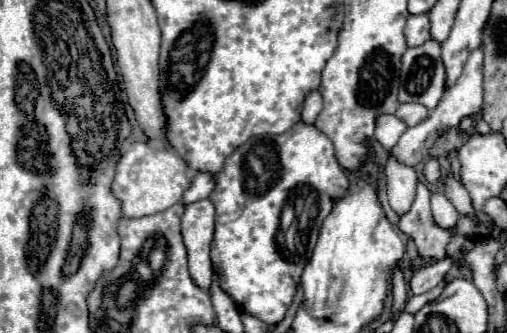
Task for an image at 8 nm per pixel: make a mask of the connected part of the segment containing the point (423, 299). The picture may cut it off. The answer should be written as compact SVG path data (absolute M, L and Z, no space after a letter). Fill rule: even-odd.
M445 279L441 281L441 285L437 285L431 293L423 293L423 295L413 295L413 297L409 297L409 301L407 301L407 307L405 307L405 311L407 313L417 313L425 303L429 303L429 301L435 301L439 295L441 295L441 291L443 291L443 287L445 287Z

